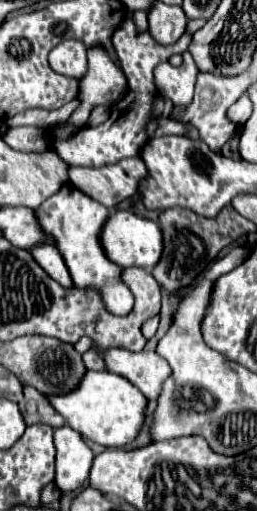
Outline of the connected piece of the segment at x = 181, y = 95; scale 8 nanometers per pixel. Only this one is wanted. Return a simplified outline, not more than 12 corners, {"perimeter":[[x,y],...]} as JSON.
{"perimeter":[[182,54],[182,66],[162,62],[154,80],[174,106],[192,102],[198,68]]}

